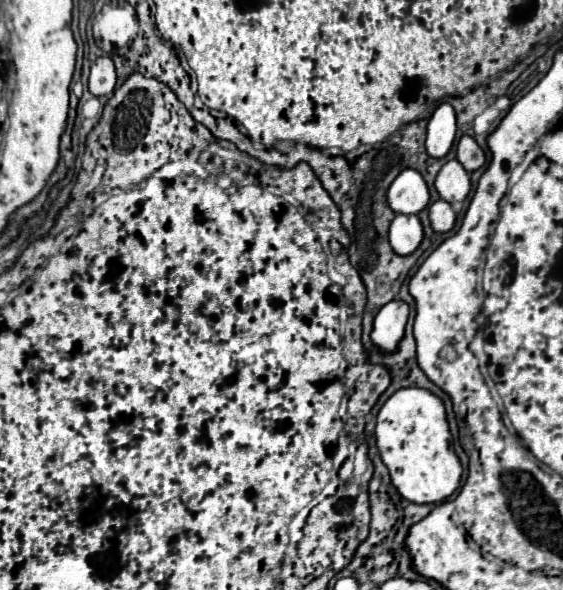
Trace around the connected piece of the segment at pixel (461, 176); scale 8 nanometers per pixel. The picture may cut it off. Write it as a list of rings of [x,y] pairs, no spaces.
[[[450,160],[440,168],[434,186],[440,198],[444,198],[446,202],[462,202],[470,192],[470,174],[458,160]]]

